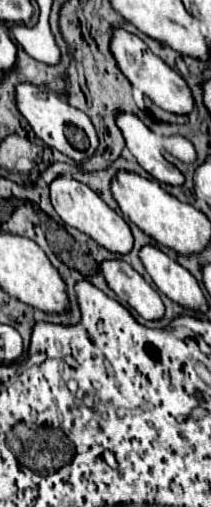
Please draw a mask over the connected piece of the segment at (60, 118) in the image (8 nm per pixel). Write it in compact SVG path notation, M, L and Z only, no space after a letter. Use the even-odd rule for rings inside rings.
M18 83L18 85L16 85L16 107L18 107L20 115L30 123L32 131L34 131L48 147L58 149L60 153L68 155L68 157L74 159L76 163L82 161L82 159L86 159L86 157L90 157L90 155L96 151L96 147L98 147L98 137L96 137L96 131L94 131L92 121L88 119L86 113L82 113L80 109L68 105L62 97L58 97L58 95L54 95L54 93L50 93L50 91L44 91L44 89L40 89L40 87L32 85L32 83ZM64 123L74 123L76 127L80 127L80 129L88 135L90 147L88 147L86 151L78 151L78 149L70 147L70 143L68 143L66 137L64 137Z

